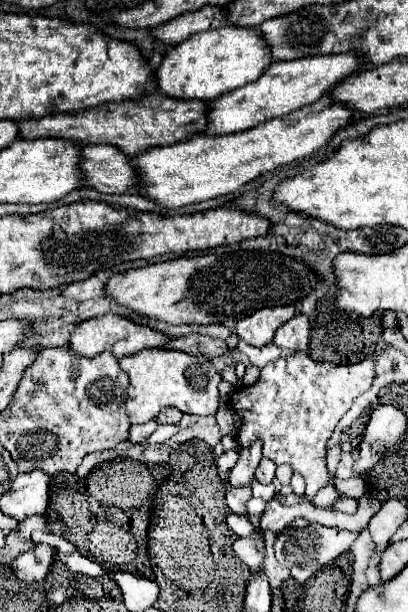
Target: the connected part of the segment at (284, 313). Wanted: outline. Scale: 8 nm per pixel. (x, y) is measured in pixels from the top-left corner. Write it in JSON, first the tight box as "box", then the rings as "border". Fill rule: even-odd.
{"box":[236,306,294,346],"border":[[[276,306],[276,308],[262,308],[254,314],[242,318],[236,324],[236,334],[252,346],[266,346],[272,342],[274,332],[294,316],[294,306]]]}

